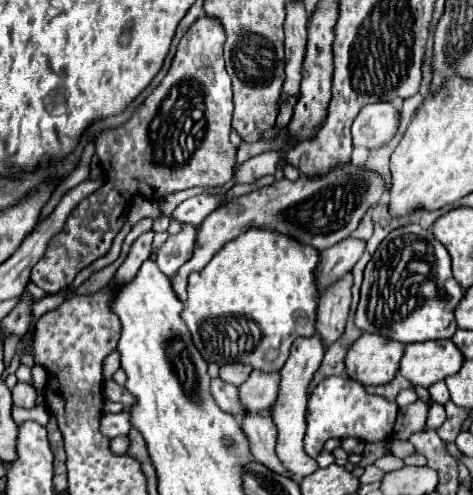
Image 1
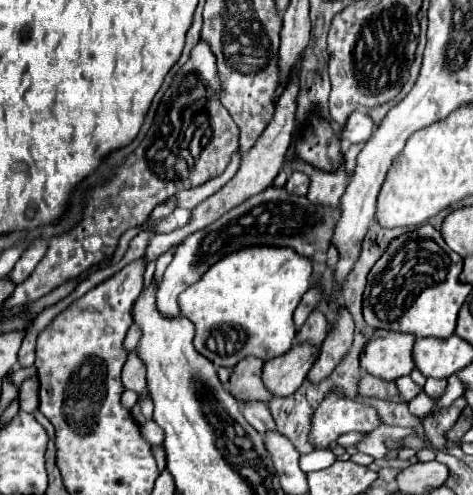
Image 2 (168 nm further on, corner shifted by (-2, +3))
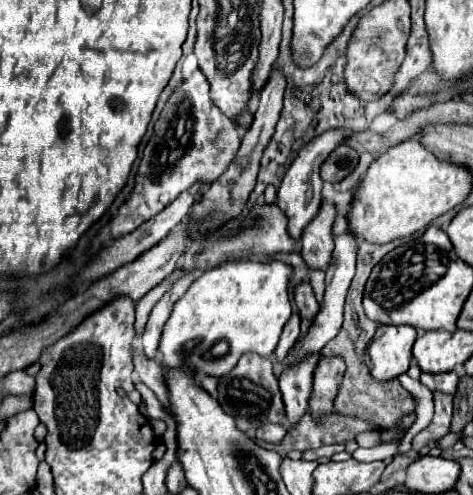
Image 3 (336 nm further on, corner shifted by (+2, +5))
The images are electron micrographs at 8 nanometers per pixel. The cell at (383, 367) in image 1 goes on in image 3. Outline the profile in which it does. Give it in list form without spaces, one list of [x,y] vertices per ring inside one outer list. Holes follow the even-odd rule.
[[[381,325],[367,345],[365,363],[369,373],[377,381],[397,379],[411,365],[411,347],[417,339],[417,331],[411,325]]]

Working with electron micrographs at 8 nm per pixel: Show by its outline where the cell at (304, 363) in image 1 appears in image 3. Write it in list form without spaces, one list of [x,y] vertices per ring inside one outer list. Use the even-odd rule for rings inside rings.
[[[307,281],[295,287],[295,303],[297,303],[303,319],[313,319],[319,311],[319,303],[317,303],[315,293]]]

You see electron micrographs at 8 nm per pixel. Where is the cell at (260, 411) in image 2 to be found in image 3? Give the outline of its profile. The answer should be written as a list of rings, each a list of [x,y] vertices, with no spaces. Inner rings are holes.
[[[265,423],[257,429],[257,439],[263,439],[263,441],[269,441],[269,443],[277,443],[281,441],[285,435],[285,427],[283,425],[277,425],[277,423]]]

